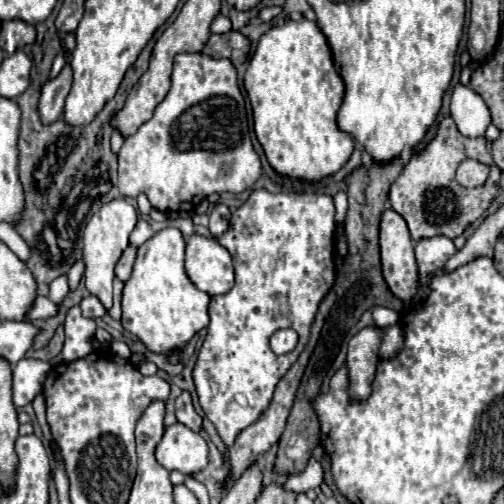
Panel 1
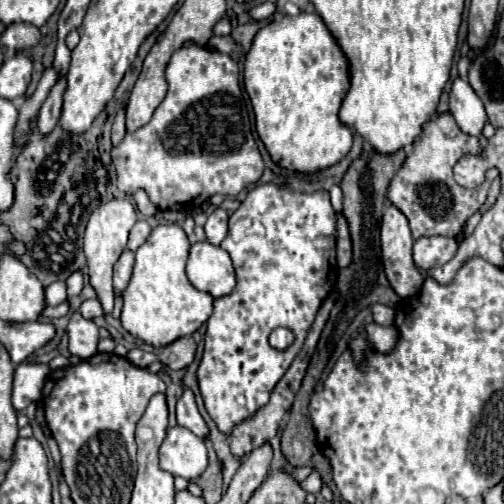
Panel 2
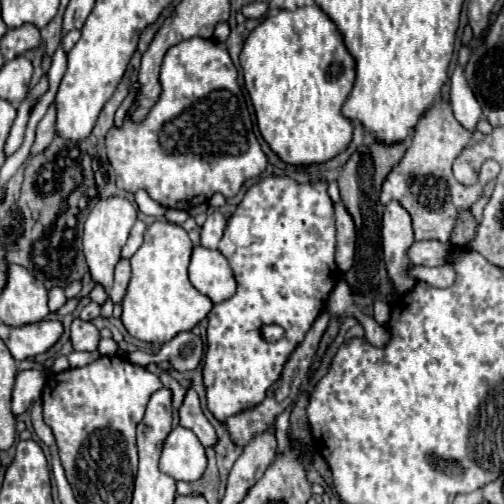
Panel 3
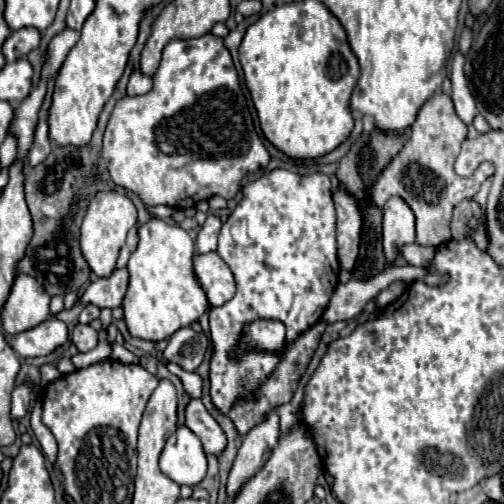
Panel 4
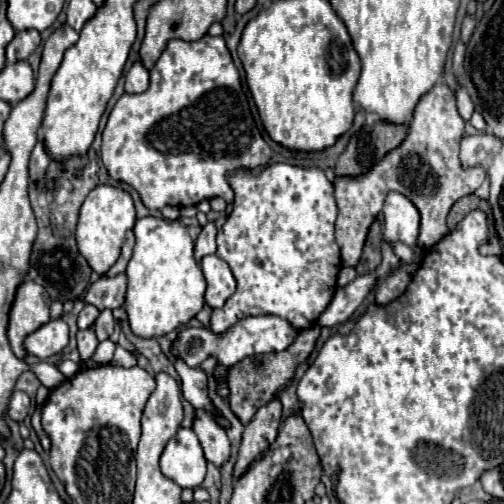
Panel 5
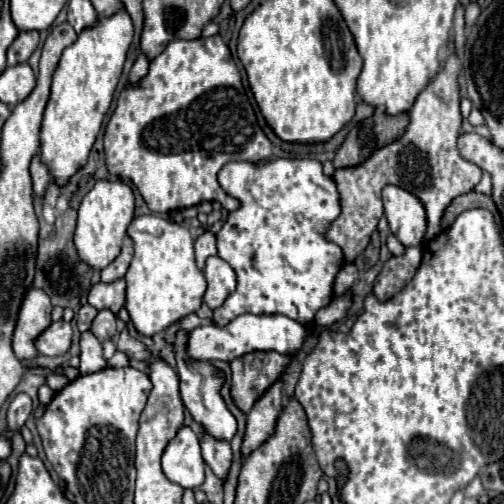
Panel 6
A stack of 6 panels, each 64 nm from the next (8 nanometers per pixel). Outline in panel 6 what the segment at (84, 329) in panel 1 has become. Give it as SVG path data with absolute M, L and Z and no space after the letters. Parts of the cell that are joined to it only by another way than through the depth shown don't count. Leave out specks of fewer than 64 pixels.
M82 332L80 336L80 374L94 374L106 368L106 360L102 356L102 344L96 340L92 332Z

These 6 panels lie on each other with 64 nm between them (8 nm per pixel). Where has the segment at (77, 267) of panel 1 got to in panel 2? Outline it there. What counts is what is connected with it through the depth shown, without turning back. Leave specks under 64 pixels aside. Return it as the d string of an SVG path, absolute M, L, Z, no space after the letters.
M74 272L68 280L66 280L66 288L68 288L68 296L76 296L82 290L82 272Z

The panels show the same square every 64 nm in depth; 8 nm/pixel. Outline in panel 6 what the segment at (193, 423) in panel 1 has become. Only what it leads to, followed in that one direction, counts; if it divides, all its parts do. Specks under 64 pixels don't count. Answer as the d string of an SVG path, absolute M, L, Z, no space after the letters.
M204 436L200 444L202 444L202 456L206 464L222 482L226 482L232 464L230 444L220 444L220 440L212 440L212 436Z

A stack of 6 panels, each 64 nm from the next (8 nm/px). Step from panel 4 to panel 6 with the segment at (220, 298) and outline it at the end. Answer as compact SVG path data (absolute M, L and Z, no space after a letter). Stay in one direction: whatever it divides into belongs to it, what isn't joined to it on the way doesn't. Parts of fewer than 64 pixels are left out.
M212 256L206 262L204 276L208 282L204 304L214 310L236 290L236 274L228 262L224 262L220 256Z

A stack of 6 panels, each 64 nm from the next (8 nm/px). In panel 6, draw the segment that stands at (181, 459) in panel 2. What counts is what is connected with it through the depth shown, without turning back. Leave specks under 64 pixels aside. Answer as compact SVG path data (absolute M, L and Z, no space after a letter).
M182 426L162 456L166 478L182 488L198 488L204 482L204 468L198 436L188 426Z

